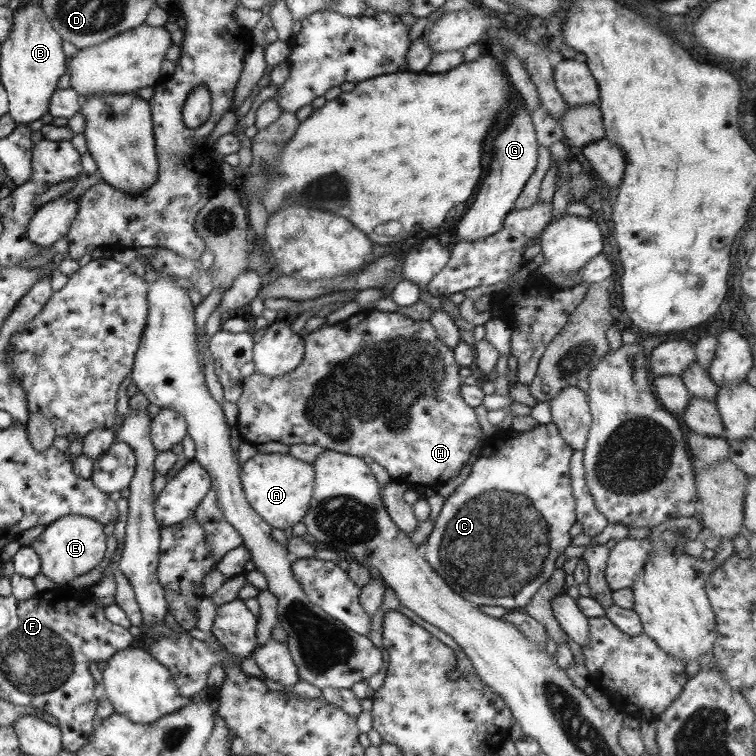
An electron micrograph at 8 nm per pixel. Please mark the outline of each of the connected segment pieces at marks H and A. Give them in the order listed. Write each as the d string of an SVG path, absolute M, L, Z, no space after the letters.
M364 308L335 324L332 328L323 327L304 334L302 340L304 341L303 359L294 370L279 377L263 377L254 372L242 380L242 393L235 403L237 405L235 428L239 438L255 446L263 446L267 442L279 442L287 447L306 444L359 458L370 456L373 462L385 468L392 480L408 485L416 484L420 488L437 488L464 469L463 463L469 458L469 453L474 447L479 446L479 438L482 435L481 427L479 427L475 410L467 406L459 395L459 386L462 385L458 376L460 367L455 363L453 350L437 339L437 334L428 321L414 321L402 316L401 313L378 312L374 309Z
M256 453L245 461L239 473L242 491L249 506L271 528L279 530L292 528L307 513L315 486L314 476L311 464L279 453Z

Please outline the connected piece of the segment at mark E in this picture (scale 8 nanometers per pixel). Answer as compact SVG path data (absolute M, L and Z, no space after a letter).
M81 515L61 516L45 526L30 547L39 556L39 573L55 583L55 588L64 587L73 578L86 574L101 562L105 552L103 525Z

